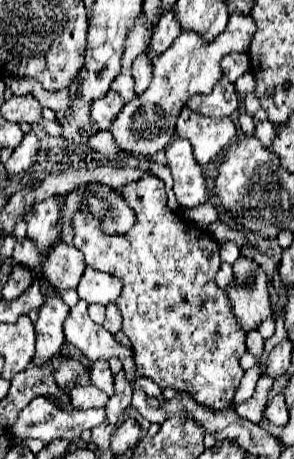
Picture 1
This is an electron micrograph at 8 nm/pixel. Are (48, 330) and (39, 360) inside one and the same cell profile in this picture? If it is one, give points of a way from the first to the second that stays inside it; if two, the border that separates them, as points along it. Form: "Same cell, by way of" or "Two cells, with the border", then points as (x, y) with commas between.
Same cell, by way of (56, 334)

